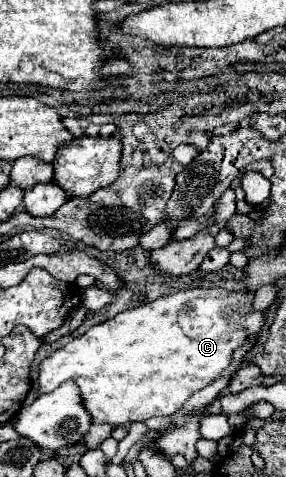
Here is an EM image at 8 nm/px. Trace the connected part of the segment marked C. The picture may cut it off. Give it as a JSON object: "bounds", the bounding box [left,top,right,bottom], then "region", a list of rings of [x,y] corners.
{"bounds":[36,287,264,427],"region":[[[218,287],[178,291],[94,325],[82,337],[72,339],[62,349],[54,351],[38,367],[36,389],[38,395],[44,395],[72,379],[80,389],[82,405],[92,423],[108,423],[112,427],[172,415],[192,393],[218,379],[220,373],[230,365],[232,351],[238,349],[246,337],[262,329],[264,313],[254,311],[252,297],[244,295],[242,291],[226,291]]]}

